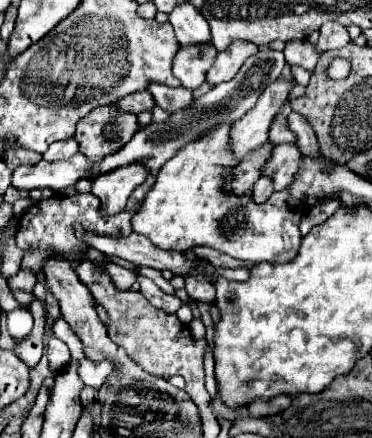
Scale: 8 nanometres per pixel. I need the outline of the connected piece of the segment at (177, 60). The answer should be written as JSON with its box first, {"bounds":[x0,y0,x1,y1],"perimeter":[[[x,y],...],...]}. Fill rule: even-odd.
{"bounds":[173,43,217,89],"perimeter":[[[213,43],[181,45],[173,57],[173,75],[187,89],[197,89],[205,83],[205,75],[217,57]]]}

